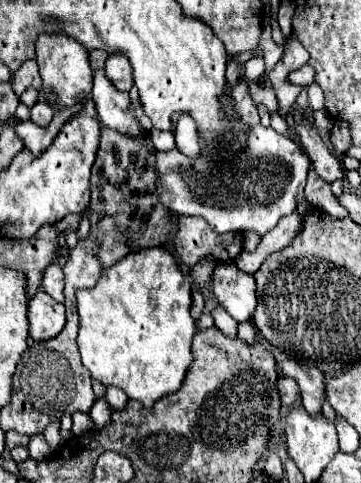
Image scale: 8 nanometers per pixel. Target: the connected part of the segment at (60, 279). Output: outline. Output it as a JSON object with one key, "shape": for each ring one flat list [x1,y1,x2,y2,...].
{"shape":[[50,264,42,276,42,290,50,294,56,302,64,302,64,274,58,264]]}

